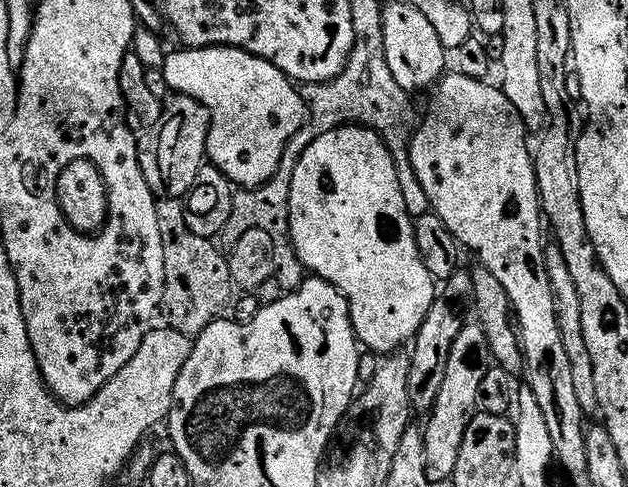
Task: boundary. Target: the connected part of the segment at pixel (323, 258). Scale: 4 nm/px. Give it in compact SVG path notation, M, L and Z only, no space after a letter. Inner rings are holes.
M358 125L333 127L329 133L307 144L305 153L297 161L297 169L293 169L292 192L289 193L289 229L291 230L289 238L291 244L295 246L295 255L302 261L304 268L314 278L329 281L347 299L347 304L351 307L351 324L355 327L355 338L368 352L395 353L403 347L402 343L406 339L407 342L414 340L425 317L429 317L429 309L437 294L437 280L431 276L429 269L425 269L425 261L421 261L421 253L417 253L415 224L410 213L405 209L405 197L401 197L401 181L397 177L395 162L379 134Z

